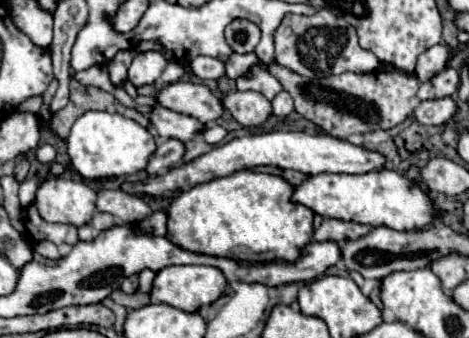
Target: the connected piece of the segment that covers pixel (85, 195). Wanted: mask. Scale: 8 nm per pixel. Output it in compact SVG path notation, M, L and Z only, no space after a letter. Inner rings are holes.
M62 177L46 179L36 189L34 205L44 221L84 225L94 215L96 191L86 183L76 183Z

